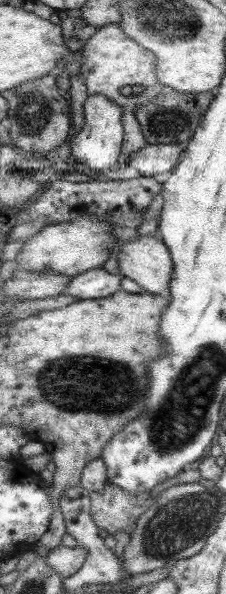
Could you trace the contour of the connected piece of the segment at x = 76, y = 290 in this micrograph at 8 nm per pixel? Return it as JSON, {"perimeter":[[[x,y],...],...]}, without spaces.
{"perimeter":[[[103,267],[90,269],[89,272],[73,278],[64,294],[81,300],[110,297],[113,293],[121,291],[121,280],[124,277],[121,271],[119,274],[112,274]]]}

